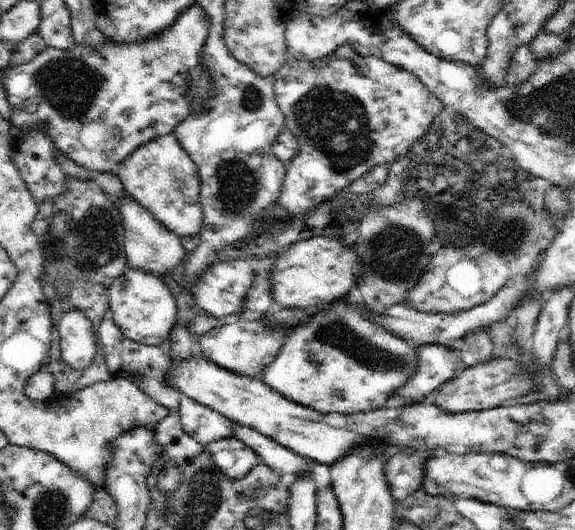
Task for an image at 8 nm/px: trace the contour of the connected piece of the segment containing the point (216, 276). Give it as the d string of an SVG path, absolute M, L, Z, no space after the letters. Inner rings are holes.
M216 260L194 284L194 290L192 290L193 300L202 310L217 319L226 318L226 316L238 317L242 313L242 308L244 308L246 294L254 286L256 273L256 267L251 261L218 262Z

